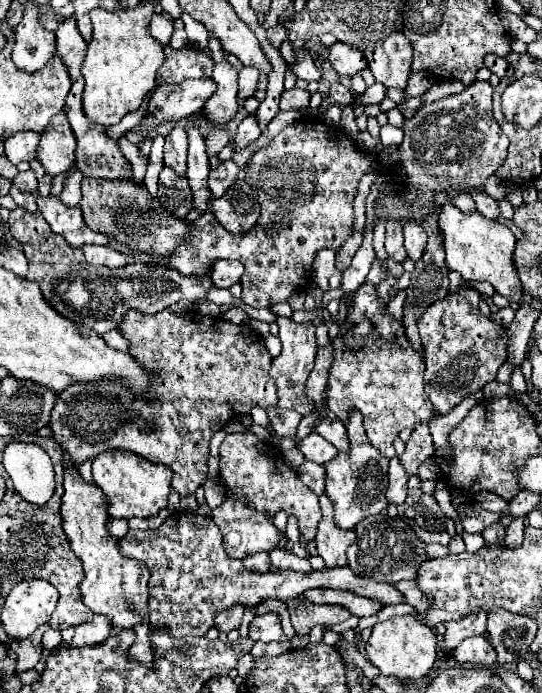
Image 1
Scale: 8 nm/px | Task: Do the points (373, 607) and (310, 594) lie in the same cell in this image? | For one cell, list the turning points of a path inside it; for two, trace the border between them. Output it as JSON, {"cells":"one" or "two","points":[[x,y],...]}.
{"cells":"one","points":[[349,603]]}

